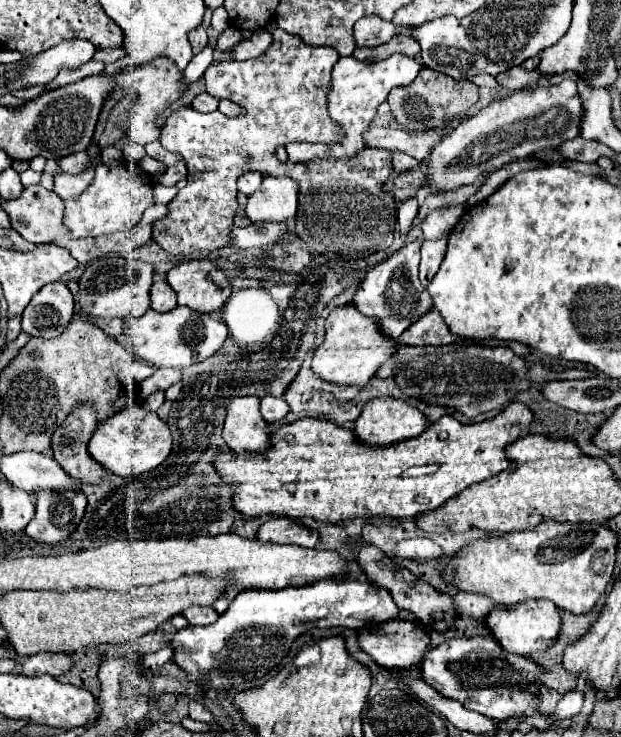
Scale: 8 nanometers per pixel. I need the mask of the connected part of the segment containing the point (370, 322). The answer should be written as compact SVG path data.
M348 303L330 311L326 319L326 337L314 355L312 369L318 377L338 385L366 385L378 367L396 353L396 349L396 339L382 333L376 317L366 317L356 309L356 305Z

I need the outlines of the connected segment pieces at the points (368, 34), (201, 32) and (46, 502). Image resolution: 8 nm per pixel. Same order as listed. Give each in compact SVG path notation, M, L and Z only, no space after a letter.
M376 15L362 17L354 25L354 39L356 47L376 47L382 43L388 43L396 35L396 27L390 21L384 21Z
M202 25L196 27L196 29L192 29L192 31L188 33L188 41L190 41L194 53L200 53L200 51L204 49L204 45L208 43L208 33L206 33L206 29L204 29Z
M36 493L36 515L26 527L26 535L38 543L64 543L84 517L86 497L76 493Z

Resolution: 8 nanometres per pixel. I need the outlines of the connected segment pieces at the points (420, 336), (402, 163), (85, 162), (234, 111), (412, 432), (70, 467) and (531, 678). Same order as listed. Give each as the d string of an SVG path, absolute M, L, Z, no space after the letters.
M434 306L428 313L424 313L418 321L414 321L398 337L398 343L406 343L406 345L448 345L448 343L454 343L458 339L462 339L462 337L454 335L448 329L440 311Z
M392 151L392 165L394 165L396 173L402 173L402 171L408 171L414 165L418 165L418 161L414 157L402 153L402 151Z
M72 153L72 155L66 155L66 157L58 159L58 163L60 163L62 171L74 175L74 173L84 171L90 165L90 157L88 157L88 153Z
M228 99L220 100L218 110L227 117L235 117L244 113L244 109L241 106Z
M386 395L386 397L378 397L378 399L372 399L372 401L366 403L362 415L356 419L354 433L356 433L356 437L362 443L368 443L368 445L390 445L390 443L396 443L396 441L418 437L426 429L426 423L428 423L428 419L426 419L426 415L420 409L408 405L402 399Z
M84 403L84 405L78 405L76 409L72 409L72 413L64 419L64 423L60 425L58 433L52 435L52 443L50 443L50 451L52 451L52 457L62 465L62 469L76 477L78 481L86 481L86 483L96 483L104 477L104 467L98 465L98 461L94 461L88 453L88 441L90 437L94 435L98 427L98 419L96 419L96 411L92 405Z
M454 637L446 639L438 647L430 649L428 655L424 655L424 661L420 665L422 679L434 687L438 693L442 693L448 699L460 701L466 709L482 713L486 717L492 717L496 721L506 721L510 717L526 715L526 711L536 711L540 705L540 681L538 677L544 673L544 667L534 663L530 657L512 655L500 647L500 643L492 637Z

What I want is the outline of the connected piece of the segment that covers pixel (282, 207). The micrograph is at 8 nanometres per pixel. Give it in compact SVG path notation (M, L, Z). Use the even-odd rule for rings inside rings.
M264 175L262 185L246 203L246 217L254 223L290 221L298 211L298 183Z

